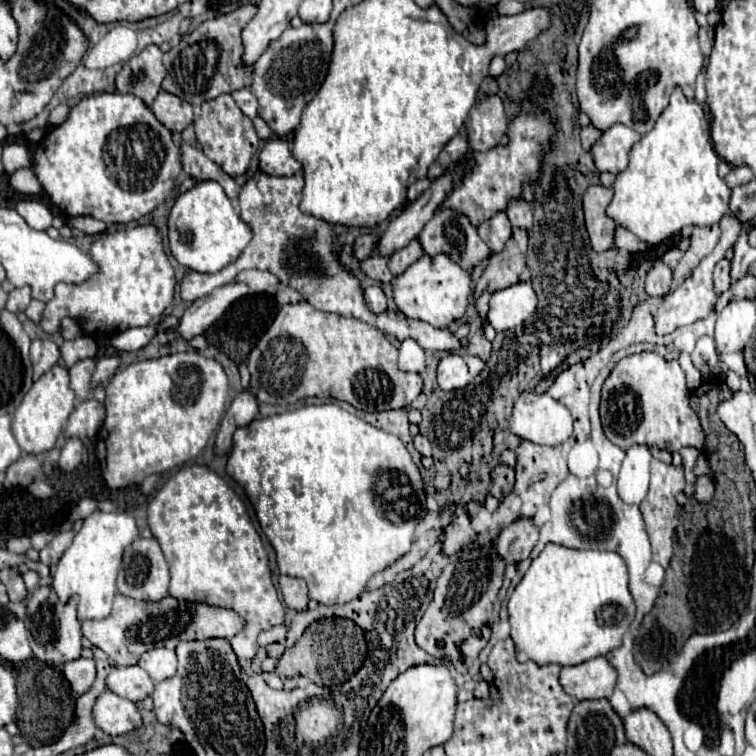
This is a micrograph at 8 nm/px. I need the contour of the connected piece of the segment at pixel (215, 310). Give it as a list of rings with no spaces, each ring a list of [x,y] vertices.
[[[227,283],[223,287],[217,287],[209,295],[195,299],[181,315],[175,327],[175,333],[185,341],[201,335],[207,327],[211,327],[225,313],[225,309],[233,301],[237,301],[243,295],[247,295],[247,285]]]

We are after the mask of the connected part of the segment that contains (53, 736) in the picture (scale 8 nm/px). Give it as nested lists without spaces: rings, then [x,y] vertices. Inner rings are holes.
[[[35,657],[17,665],[17,695],[17,725],[31,747],[41,747],[57,741],[65,727],[73,721],[73,695],[69,683],[61,671],[37,661]]]

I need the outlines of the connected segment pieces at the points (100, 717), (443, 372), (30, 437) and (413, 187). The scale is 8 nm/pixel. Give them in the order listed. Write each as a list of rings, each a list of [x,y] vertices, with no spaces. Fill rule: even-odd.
[[[111,691],[97,697],[93,705],[93,721],[109,735],[121,735],[141,725],[139,709],[133,701],[127,701]]]
[[[453,353],[447,355],[445,359],[439,361],[437,367],[437,383],[443,391],[451,391],[451,389],[461,389],[465,385],[469,385],[473,381],[471,373],[467,371],[467,363],[463,361],[461,355]]]
[[[53,365],[43,377],[39,377],[33,387],[27,391],[27,397],[23,397],[19,409],[13,415],[13,435],[25,453],[41,455],[51,451],[55,445],[57,435],[63,431],[69,413],[75,407],[75,391],[69,385],[69,371],[67,367]]]
[[[419,179],[419,181],[411,183],[409,189],[407,189],[407,199],[409,199],[409,201],[415,201],[415,199],[417,199],[429,185],[431,185],[429,179]]]

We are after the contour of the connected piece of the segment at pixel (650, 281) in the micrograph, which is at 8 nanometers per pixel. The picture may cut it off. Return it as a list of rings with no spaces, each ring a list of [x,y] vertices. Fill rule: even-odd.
[[[655,259],[649,273],[647,273],[647,295],[659,295],[663,297],[669,291],[671,285],[671,269],[661,259]]]

